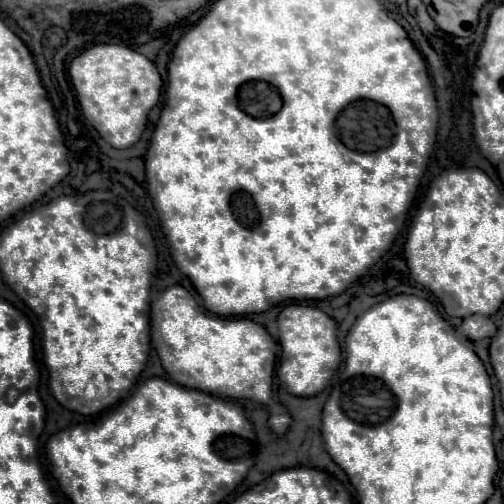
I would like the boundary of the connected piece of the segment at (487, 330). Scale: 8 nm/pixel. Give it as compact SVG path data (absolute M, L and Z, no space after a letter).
M472 315L462 321L461 333L469 339L480 339L496 333L496 326L490 318Z

